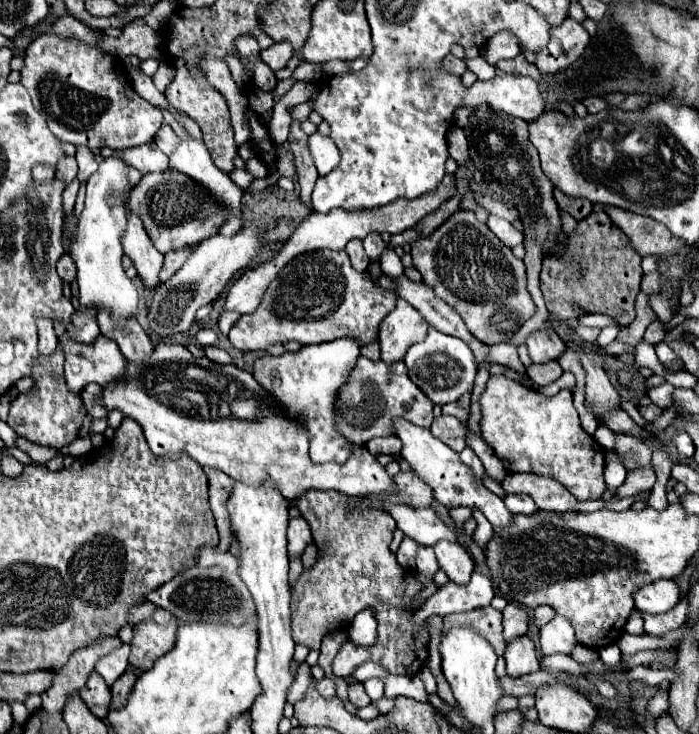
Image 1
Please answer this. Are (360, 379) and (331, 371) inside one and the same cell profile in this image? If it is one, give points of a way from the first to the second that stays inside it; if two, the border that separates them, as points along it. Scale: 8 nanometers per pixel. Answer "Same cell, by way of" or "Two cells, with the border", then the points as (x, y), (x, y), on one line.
Two cells, with the border (357, 447), (338, 430), (335, 409), (337, 408), (338, 392), (343, 385), (348, 383), (350, 374), (353, 372), (360, 356)

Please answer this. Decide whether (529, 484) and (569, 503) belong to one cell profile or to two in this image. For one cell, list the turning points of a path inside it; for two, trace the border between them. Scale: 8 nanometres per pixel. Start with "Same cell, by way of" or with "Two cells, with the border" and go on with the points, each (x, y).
Same cell, by way of (547, 503)

